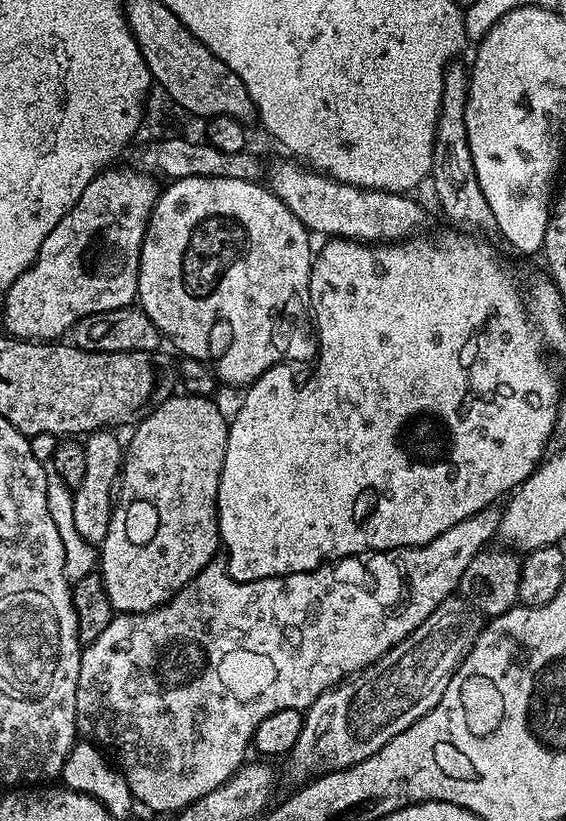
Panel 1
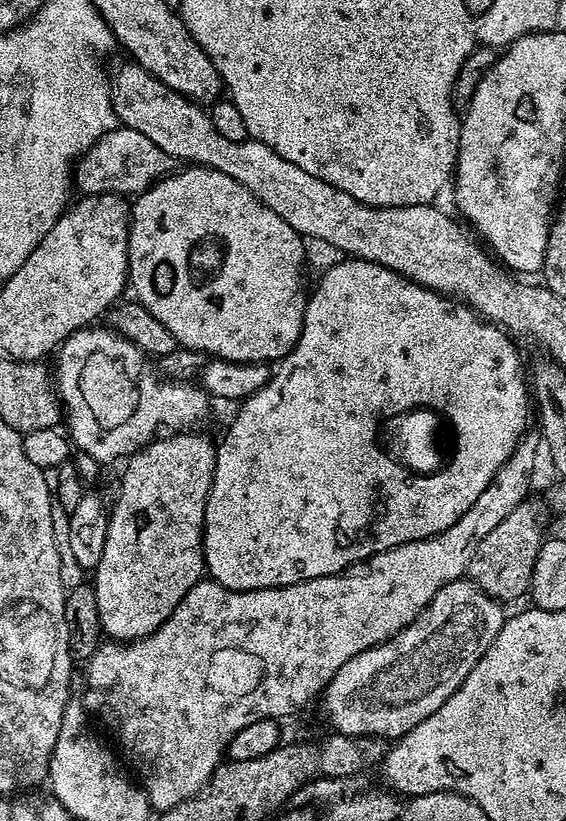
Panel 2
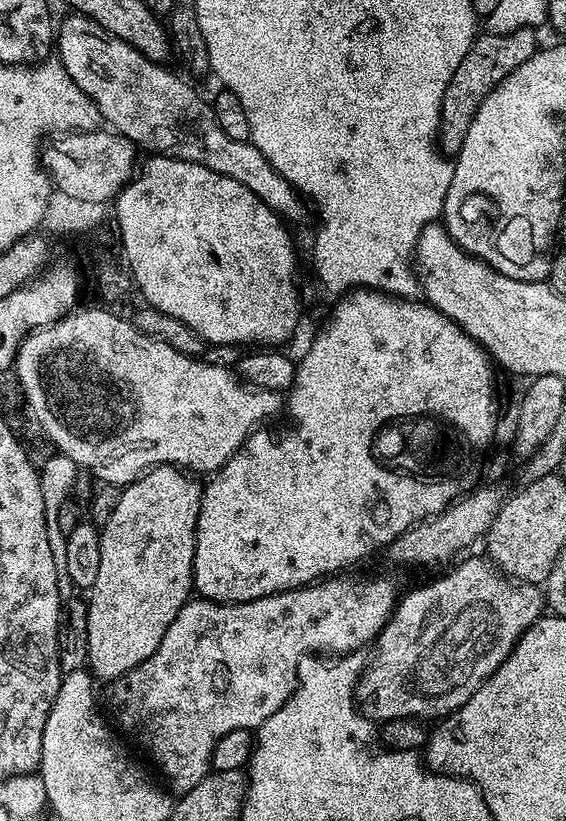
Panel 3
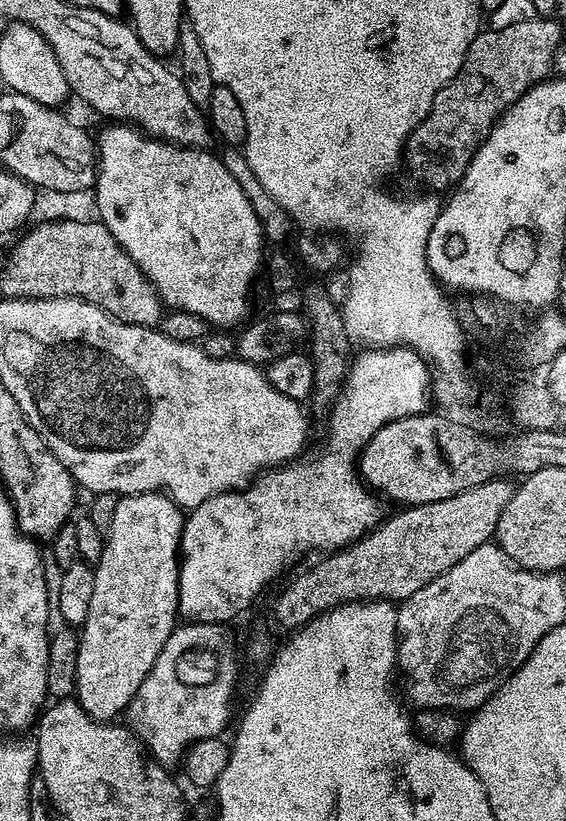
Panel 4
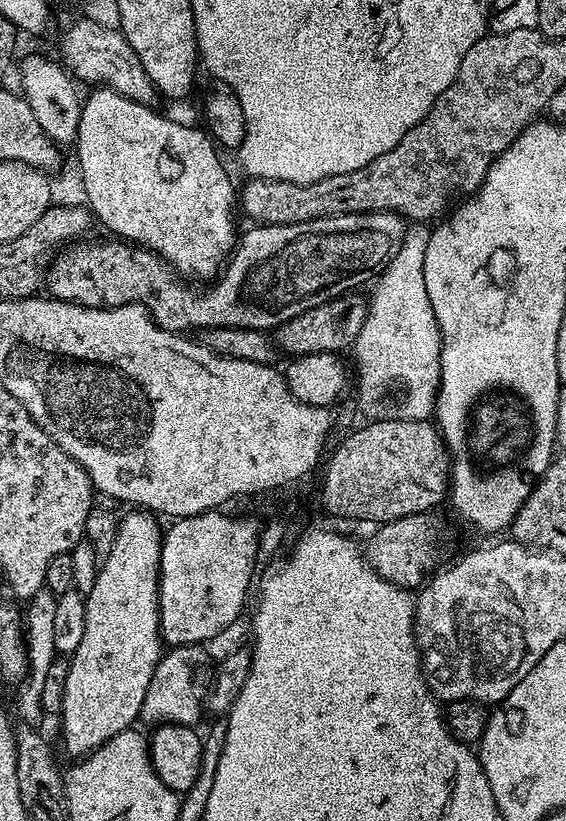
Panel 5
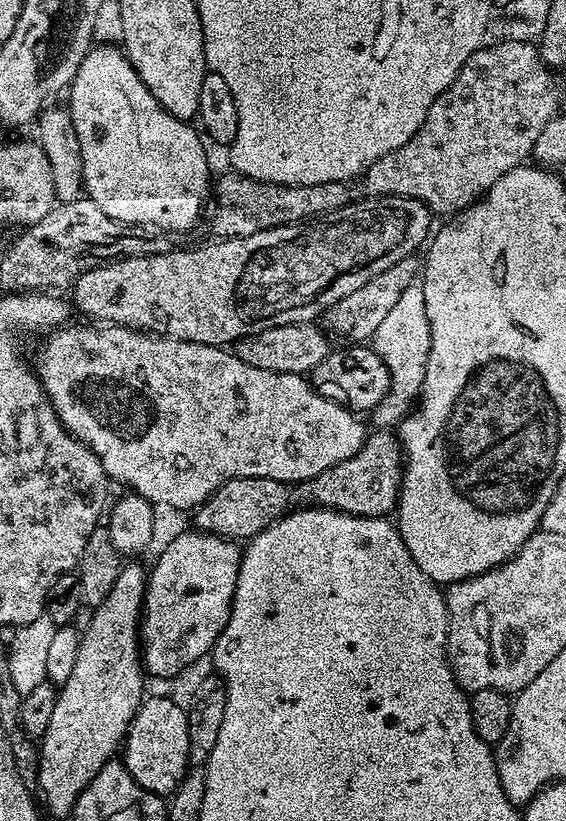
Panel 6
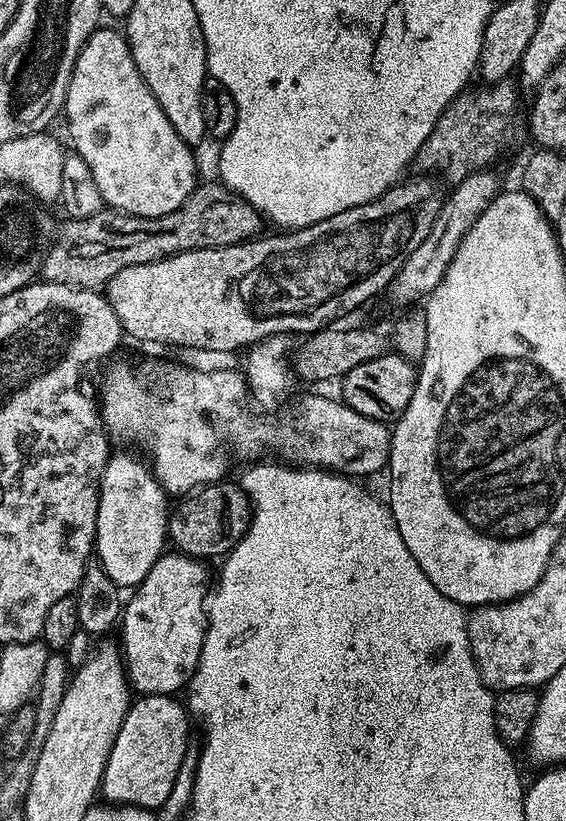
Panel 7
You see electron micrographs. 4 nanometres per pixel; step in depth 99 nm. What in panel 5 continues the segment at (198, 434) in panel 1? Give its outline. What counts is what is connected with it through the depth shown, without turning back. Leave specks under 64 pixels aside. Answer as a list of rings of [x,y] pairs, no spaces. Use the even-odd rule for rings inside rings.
[[[128,510],[125,516],[122,516],[118,526],[118,534],[114,538],[114,546],[110,546],[110,554],[103,557],[100,573],[96,576],[96,581],[92,584],[92,589],[86,592],[86,631],[82,634],[82,642],[78,645],[78,650],[71,653],[68,660],[68,673],[66,674],[66,690],[62,698],[62,706],[58,713],[60,728],[64,731],[64,748],[72,758],[83,758],[88,753],[93,752],[98,746],[105,744],[114,734],[122,734],[133,727],[135,720],[141,719],[140,711],[142,702],[146,698],[146,690],[154,678],[154,670],[158,666],[162,655],[162,641],[160,639],[160,551],[164,545],[162,539],[162,524],[153,513],[147,510]]]

